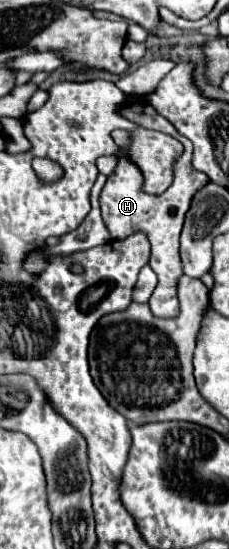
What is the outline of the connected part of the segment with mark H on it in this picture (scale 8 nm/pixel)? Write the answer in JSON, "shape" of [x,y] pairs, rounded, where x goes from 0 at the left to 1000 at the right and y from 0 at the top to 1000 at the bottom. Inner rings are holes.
{"shape":[[[576,180],[541,199],[533,209],[550,217],[568,217],[576,224],[638,231],[638,235],[672,235],[672,239],[707,239],[725,246],[751,246],[760,253],[777,253],[803,264],[803,279],[795,286],[769,293],[760,301],[760,330],[751,337],[707,352],[707,355],[655,355],[620,348],[620,333],[629,333],[629,319],[620,311],[559,290],[559,286],[515,286],[515,301],[498,308],[498,315],[472,322],[445,352],[437,352],[437,370],[445,370],[445,392],[454,392],[454,406],[480,417],[489,435],[550,435],[585,424],[629,424],[664,446],[664,464],[655,464],[655,486],[672,490],[672,497],[690,501],[690,526],[672,526],[664,541],[655,541],[655,563],[672,574],[690,577],[769,577],[786,570],[786,556],[777,556],[777,537],[769,537],[769,519],[777,508],[803,501],[795,494],[795,475],[786,475],[786,421],[795,421],[795,406],[803,406],[803,392],[830,381],[830,362],[838,352],[856,352],[873,341],[891,341],[891,333],[908,333],[900,315],[856,311],[838,304],[843,264],[825,253],[795,250],[742,220],[725,220],[707,209],[681,206],[681,199],[638,184],[638,180]]]}

